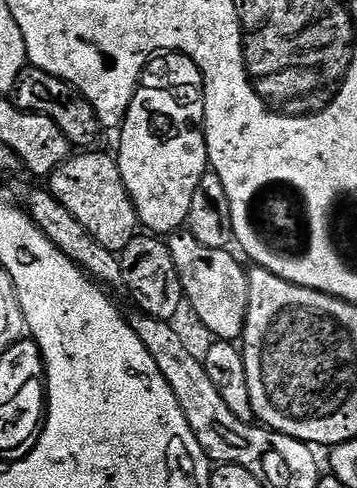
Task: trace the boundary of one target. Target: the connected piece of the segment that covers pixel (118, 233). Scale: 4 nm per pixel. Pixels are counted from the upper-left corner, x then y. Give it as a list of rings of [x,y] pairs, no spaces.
[[[80,151],[77,157],[76,154],[69,156],[47,178],[46,188],[102,247],[120,255],[137,235],[139,217],[126,191],[126,183],[122,183],[117,158],[92,152],[96,151]]]

